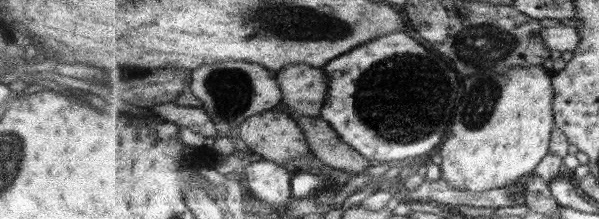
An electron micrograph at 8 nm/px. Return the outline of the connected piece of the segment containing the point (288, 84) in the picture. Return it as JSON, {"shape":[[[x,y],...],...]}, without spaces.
{"shape":[[[291,64],[275,73],[284,96],[282,102],[287,104],[289,110],[293,110],[301,116],[309,116],[309,118],[322,116],[321,110],[325,106],[327,92],[329,92],[329,75],[325,73],[323,67],[314,67],[310,64]]]}

